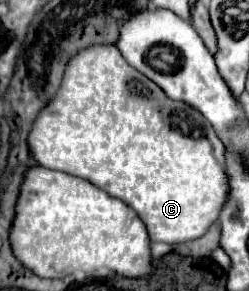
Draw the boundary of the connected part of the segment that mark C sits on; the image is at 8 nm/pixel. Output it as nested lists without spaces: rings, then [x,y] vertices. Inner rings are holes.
[[[93,45],[69,59],[61,89],[45,111],[37,115],[37,121],[33,121],[33,129],[27,133],[27,145],[31,157],[41,167],[91,181],[137,211],[151,241],[181,243],[175,249],[191,257],[207,257],[219,247],[219,225],[211,223],[217,221],[219,209],[229,197],[221,139],[197,109],[169,99],[161,87],[135,71],[113,45]]]

